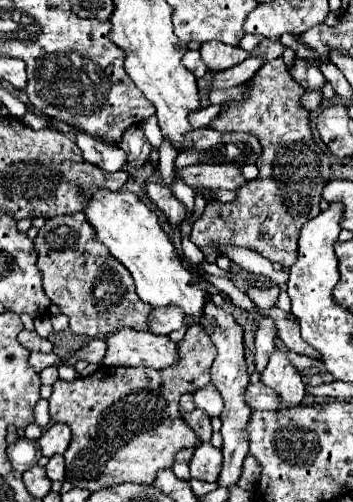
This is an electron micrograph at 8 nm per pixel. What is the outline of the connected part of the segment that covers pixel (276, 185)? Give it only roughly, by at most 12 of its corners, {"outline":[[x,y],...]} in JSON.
{"outline":[[282,57],[210,129],[258,137],[254,181],[208,201],[192,243],[284,269],[320,213],[328,153]]}

